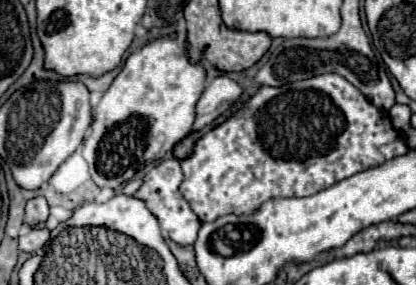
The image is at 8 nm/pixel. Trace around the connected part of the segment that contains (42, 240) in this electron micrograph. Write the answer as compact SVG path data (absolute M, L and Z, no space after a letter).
M31 229L27 235L19 235L19 249L35 253L49 243L49 229Z

